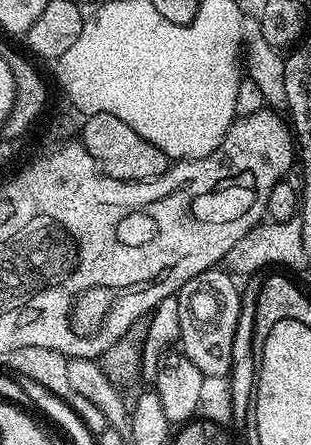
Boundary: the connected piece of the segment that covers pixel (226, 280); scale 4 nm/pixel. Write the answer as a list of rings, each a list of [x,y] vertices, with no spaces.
[[[225,269],[205,270],[188,280],[184,288],[186,298],[177,299],[178,338],[182,341],[180,350],[188,360],[192,360],[203,378],[224,377],[230,373],[232,340],[236,336],[236,324],[242,307],[239,283],[233,281],[237,282]]]

